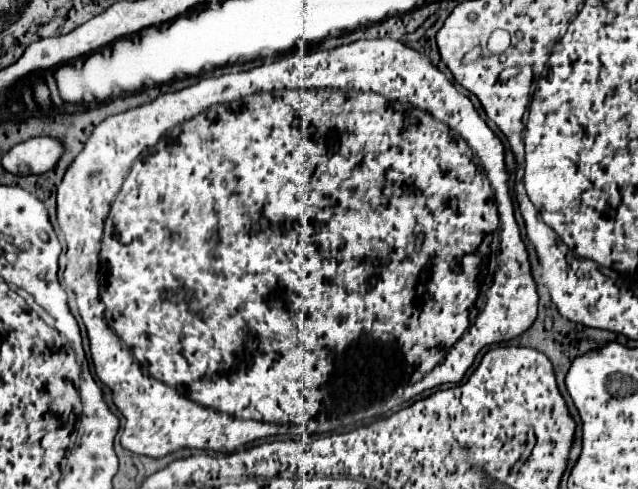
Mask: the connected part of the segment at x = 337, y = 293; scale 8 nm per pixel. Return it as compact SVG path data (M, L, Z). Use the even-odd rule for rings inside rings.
M359 39L329 51L315 51L307 55L291 53L291 57L285 55L279 61L265 63L249 71L229 73L221 77L205 77L191 87L173 93L163 93L151 103L107 117L101 125L97 125L95 133L87 139L83 151L71 163L63 183L57 189L57 223L65 235L67 259L69 259L63 279L77 293L77 307L87 327L87 335L91 343L89 347L91 347L91 357L95 363L97 377L107 387L111 387L113 401L125 417L125 431L121 435L121 445L133 453L149 455L149 457L163 457L181 447L205 449L205 451L207 449L233 451L261 437L287 435L291 433L291 427L295 435L297 425L301 425L299 433L311 435L311 433L327 433L345 425L355 425L361 419L379 417L397 405L397 401L389 401L389 399L399 387L405 387L405 403L407 403L409 399L423 393L425 389L433 389L443 383L459 383L465 371L471 367L475 355L483 347L509 341L521 335L525 329L529 329L529 325L537 317L539 295L535 289L535 281L531 277L527 249L521 241L521 233L513 215L513 201L509 195L507 179L509 175L505 169L503 143L477 115L469 97L459 93L455 85L435 65L431 65L427 55L395 39ZM223 101L225 103L231 101L231 103L217 105ZM109 207L111 207L111 229L105 229L103 235L103 221L109 213ZM479 305L481 305L481 313L477 313L477 319L473 321L473 325L469 325L471 309ZM273 395L277 407L275 409L277 423L273 417Z

